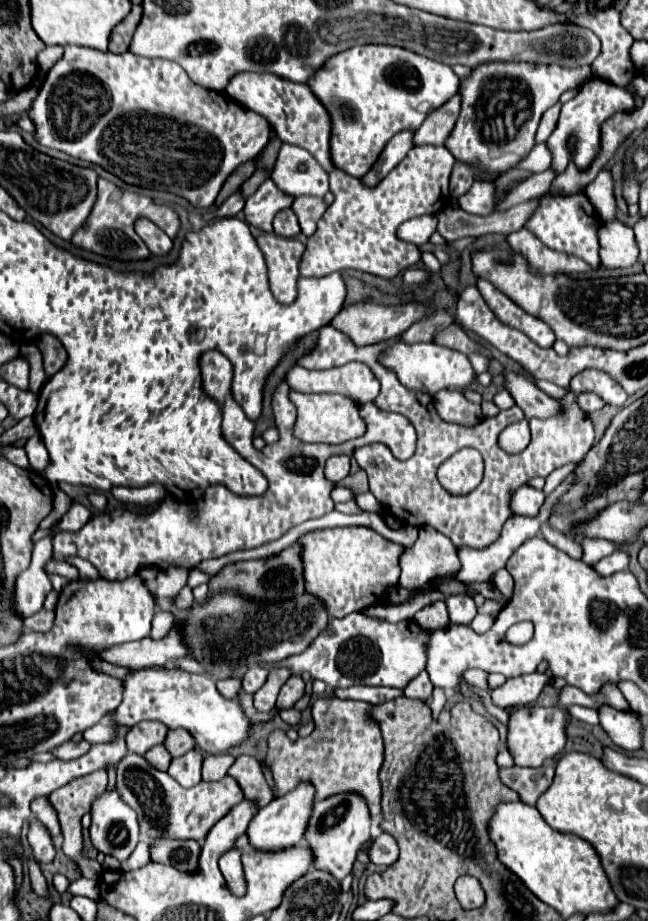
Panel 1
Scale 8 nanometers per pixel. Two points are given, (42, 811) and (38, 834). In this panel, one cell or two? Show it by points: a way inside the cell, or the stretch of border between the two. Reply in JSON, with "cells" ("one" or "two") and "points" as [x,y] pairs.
{"cells":"two","points":[[33,817],[38,818],[38,820],[42,822],[42,824],[44,824],[46,828],[48,828],[50,834],[54,837],[56,846],[58,846]]}

